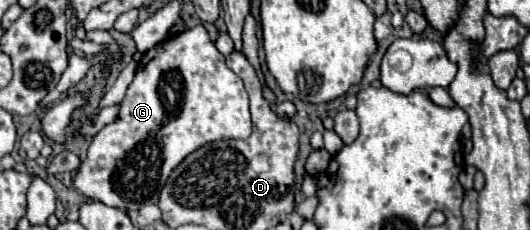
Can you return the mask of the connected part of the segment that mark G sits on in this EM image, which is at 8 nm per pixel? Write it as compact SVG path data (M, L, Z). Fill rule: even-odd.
M200 24L192 30L170 36L166 42L160 42L142 54L134 82L122 100L118 118L112 124L106 124L94 136L88 148L88 156L72 180L72 188L82 196L102 202L110 208L126 212L140 210L146 204L158 204L160 190L166 184L170 172L202 144L226 138L248 138L250 132L252 120L244 82L226 66L224 56L218 52L218 48L208 38L206 28Z

